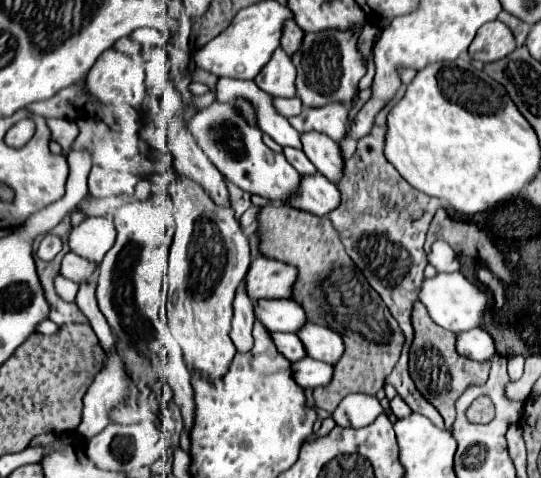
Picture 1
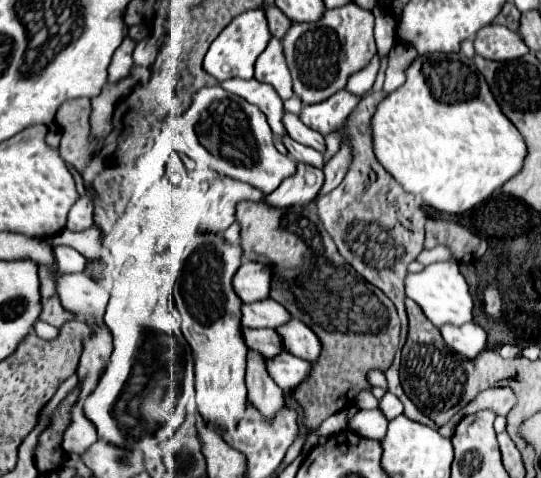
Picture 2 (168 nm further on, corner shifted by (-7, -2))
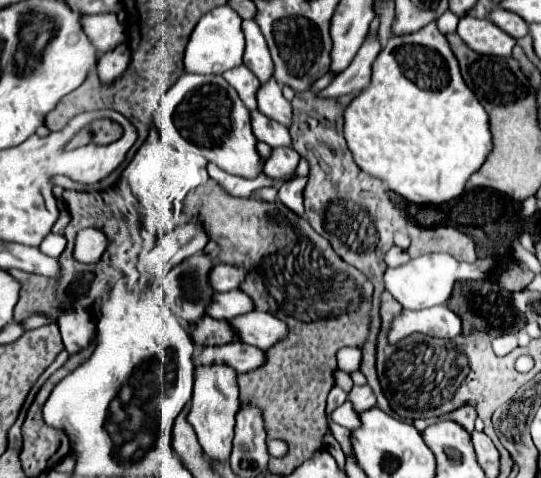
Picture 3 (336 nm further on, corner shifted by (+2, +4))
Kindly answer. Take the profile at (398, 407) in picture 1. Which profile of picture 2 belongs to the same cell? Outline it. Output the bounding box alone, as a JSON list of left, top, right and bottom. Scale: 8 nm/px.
[379,392,403,420]

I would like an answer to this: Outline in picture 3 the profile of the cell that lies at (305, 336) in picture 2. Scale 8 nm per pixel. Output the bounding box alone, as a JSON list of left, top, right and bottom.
[230,310,288,350]

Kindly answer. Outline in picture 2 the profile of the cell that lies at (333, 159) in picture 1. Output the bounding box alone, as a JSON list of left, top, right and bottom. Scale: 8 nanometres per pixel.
[283,112,325,152]

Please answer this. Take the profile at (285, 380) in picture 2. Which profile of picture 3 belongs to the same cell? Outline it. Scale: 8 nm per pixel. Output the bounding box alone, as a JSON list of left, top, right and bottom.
[194,342,266,374]

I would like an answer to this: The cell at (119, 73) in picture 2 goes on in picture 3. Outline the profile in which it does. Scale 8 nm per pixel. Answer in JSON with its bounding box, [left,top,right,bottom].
[82,14,124,54]

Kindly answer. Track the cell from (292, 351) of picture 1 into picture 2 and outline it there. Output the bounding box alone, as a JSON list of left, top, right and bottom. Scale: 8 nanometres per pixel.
[241,328,281,356]

